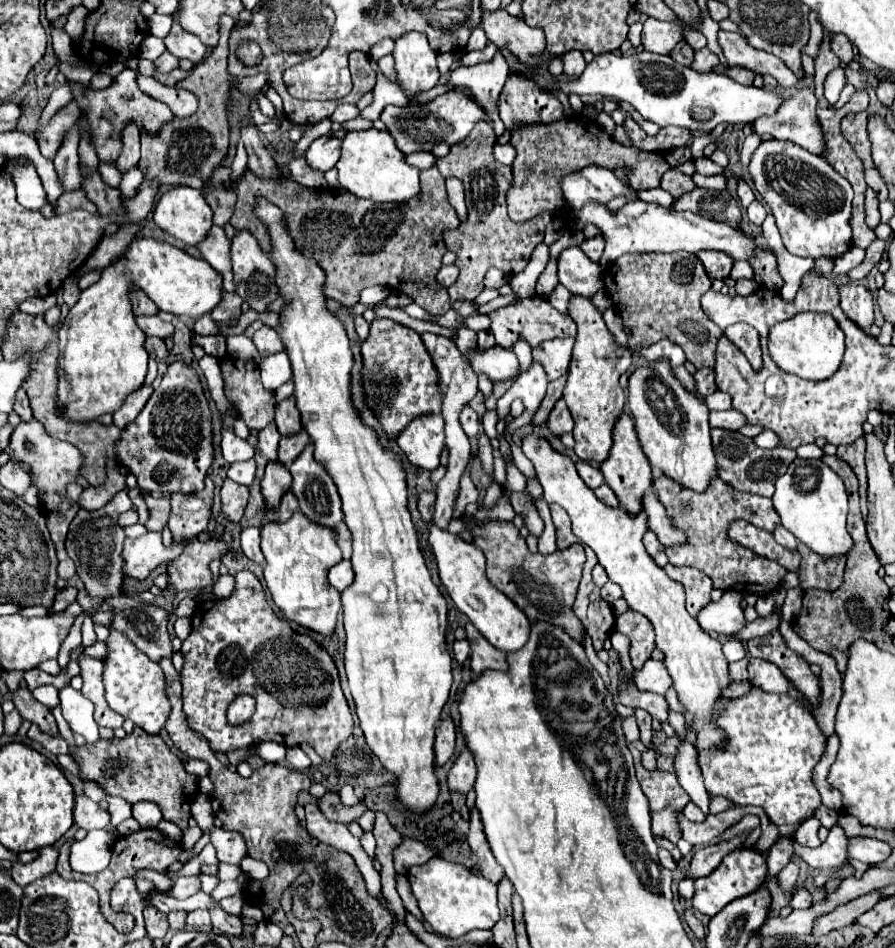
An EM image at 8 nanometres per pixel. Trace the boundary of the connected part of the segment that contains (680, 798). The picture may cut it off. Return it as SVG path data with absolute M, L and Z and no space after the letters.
M631 743L627 747L633 753L637 779L651 805L652 832L673 843L679 841L681 829L677 815L683 811L685 803L691 801L687 791L679 785L675 773L667 773L661 769L647 771L641 763L641 753Z

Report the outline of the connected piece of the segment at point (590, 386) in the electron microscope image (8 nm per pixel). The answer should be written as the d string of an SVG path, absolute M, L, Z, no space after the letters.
M571 297L569 315L577 323L577 341L573 347L563 399L575 419L573 451L581 461L601 463L609 457L609 449L613 445L613 425L625 407L625 393L619 385L619 377L631 365L631 351L613 347L613 335L607 331L603 315L593 307L591 299Z

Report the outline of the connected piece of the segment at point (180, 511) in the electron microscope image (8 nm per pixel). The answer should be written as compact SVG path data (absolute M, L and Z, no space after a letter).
M207 477L201 493L173 493L169 529L175 537L189 539L207 529L213 505L213 481Z

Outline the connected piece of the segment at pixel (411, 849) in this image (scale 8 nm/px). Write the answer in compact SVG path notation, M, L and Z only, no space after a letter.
M403 837L401 845L397 845L397 849L393 851L393 863L395 863L395 871L407 873L413 865L423 865L427 863L431 857L435 855L435 851L415 839Z

